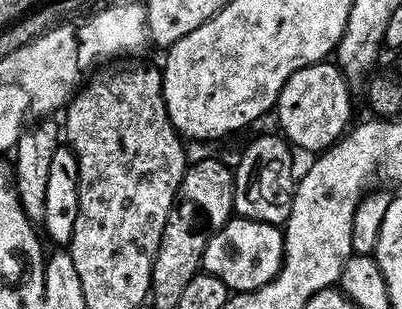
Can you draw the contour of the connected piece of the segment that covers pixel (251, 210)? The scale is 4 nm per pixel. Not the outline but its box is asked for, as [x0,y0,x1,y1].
[234,135,297,226]

